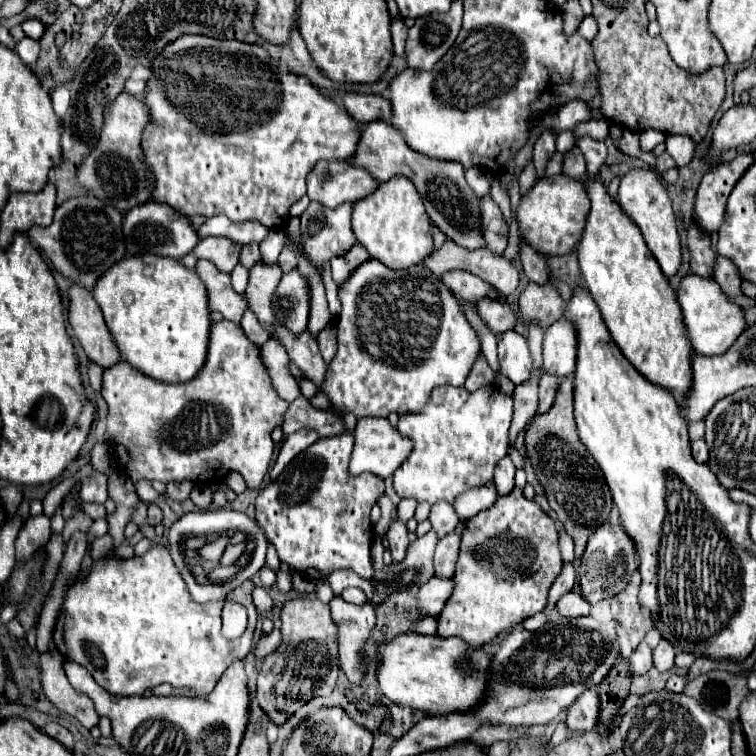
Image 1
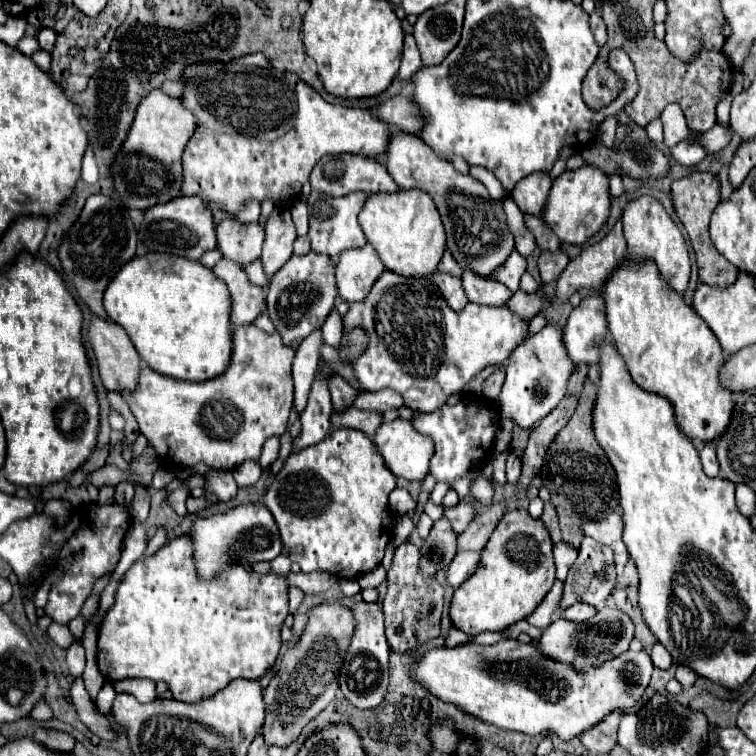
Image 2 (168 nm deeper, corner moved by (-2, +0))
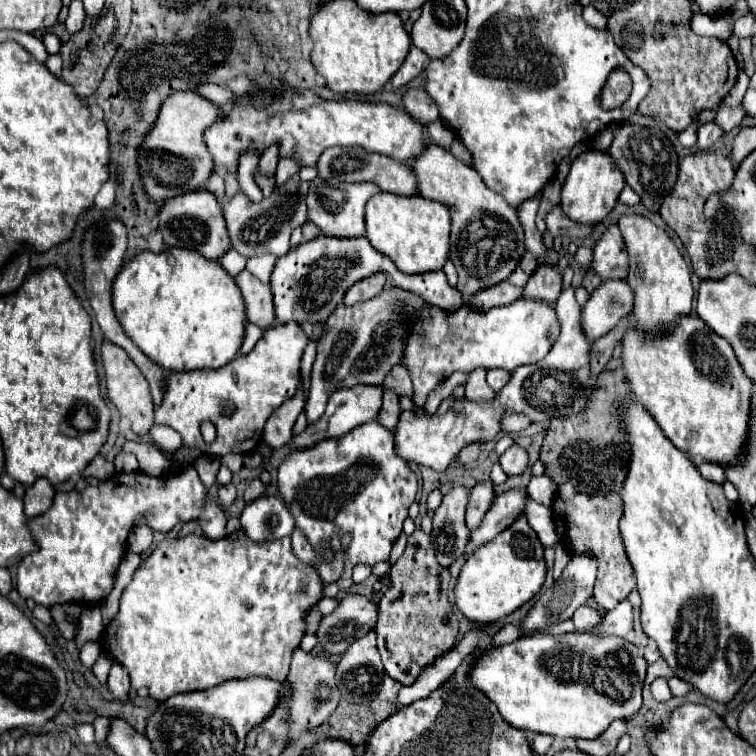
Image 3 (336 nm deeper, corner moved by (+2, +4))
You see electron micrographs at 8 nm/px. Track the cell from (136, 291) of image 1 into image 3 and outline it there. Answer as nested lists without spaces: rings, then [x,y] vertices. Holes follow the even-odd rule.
[[[168,248],[166,252],[154,254],[150,250],[138,254],[136,258],[130,260],[128,266],[122,268],[122,272],[116,276],[116,286],[112,286],[112,304],[116,310],[116,316],[120,318],[120,324],[124,326],[124,332],[128,334],[128,338],[132,338],[132,342],[136,342],[136,346],[140,346],[140,350],[144,350],[144,354],[148,354],[148,358],[152,358],[158,366],[162,366],[164,370],[170,372],[184,372],[184,370],[204,370],[204,368],[222,368],[226,366],[230,360],[236,358],[242,340],[244,340],[244,330],[246,330],[246,310],[244,310],[244,298],[240,288],[236,288],[236,280],[216,262],[216,260],[208,260],[202,254],[196,254],[196,250],[188,250],[188,248]]]

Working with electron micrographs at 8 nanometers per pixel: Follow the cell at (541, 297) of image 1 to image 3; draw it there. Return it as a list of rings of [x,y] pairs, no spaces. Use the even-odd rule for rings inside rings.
[[[612,224],[598,240],[590,272],[598,274],[602,280],[624,280],[628,276],[628,250],[616,224]]]

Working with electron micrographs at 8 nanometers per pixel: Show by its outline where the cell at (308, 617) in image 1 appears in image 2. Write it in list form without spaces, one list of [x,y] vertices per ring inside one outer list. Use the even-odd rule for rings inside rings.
[[[324,602],[308,610],[308,622],[302,638],[286,650],[280,668],[264,690],[266,720],[262,726],[262,736],[268,746],[288,746],[288,742],[294,742],[300,730],[334,700],[352,630],[352,612],[340,602]]]

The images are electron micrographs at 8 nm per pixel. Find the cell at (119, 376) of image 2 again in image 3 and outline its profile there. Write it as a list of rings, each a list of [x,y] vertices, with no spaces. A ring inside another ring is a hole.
[[[110,342],[102,346],[102,362],[104,362],[104,370],[106,370],[106,386],[108,386],[110,400],[116,404],[120,414],[130,420],[130,428],[134,430],[134,434],[146,436],[150,432],[150,428],[154,426],[154,404],[152,404],[150,386],[148,386],[144,374],[128,358],[128,354],[124,354],[124,350],[120,350],[118,346],[112,346]]]

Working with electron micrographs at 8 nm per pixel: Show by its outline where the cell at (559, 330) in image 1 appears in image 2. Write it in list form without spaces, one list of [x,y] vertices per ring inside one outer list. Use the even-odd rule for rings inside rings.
[[[586,296],[570,312],[562,330],[562,344],[568,358],[578,364],[596,364],[598,346],[608,334],[602,296]]]

